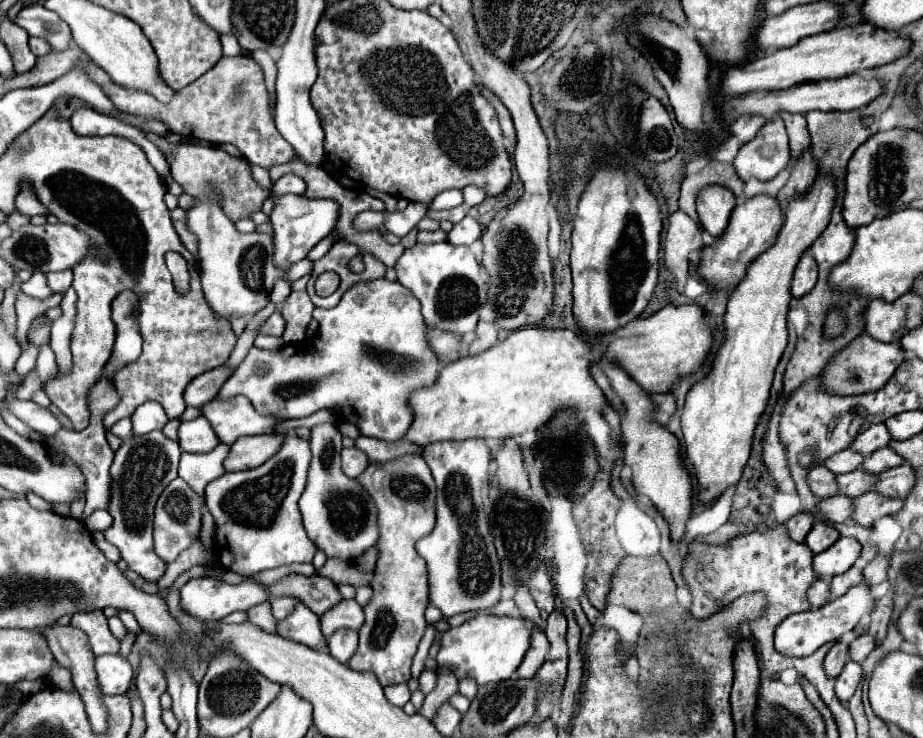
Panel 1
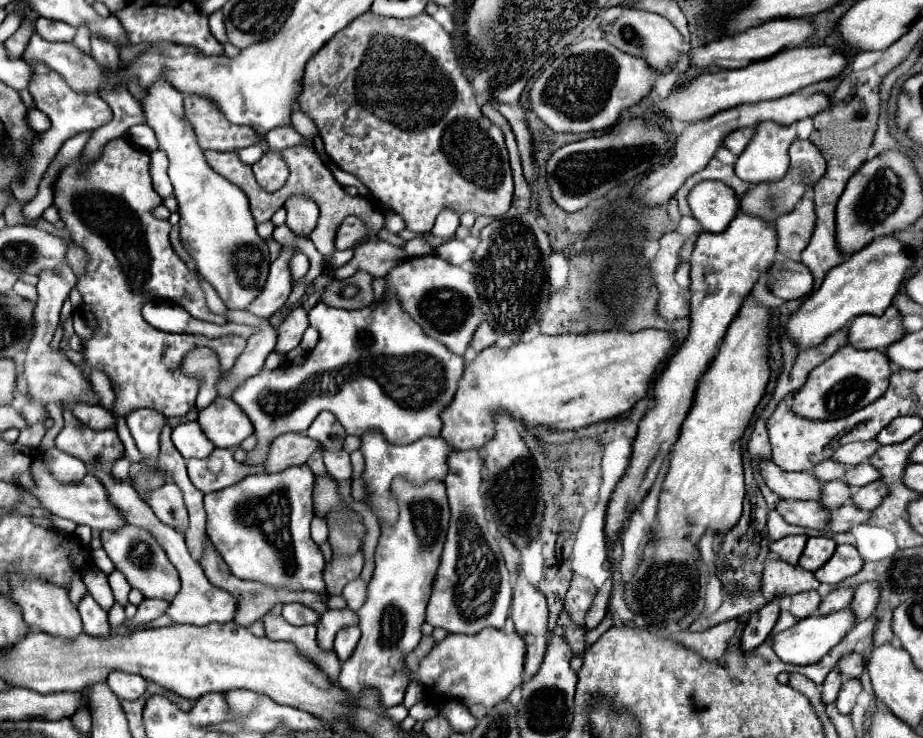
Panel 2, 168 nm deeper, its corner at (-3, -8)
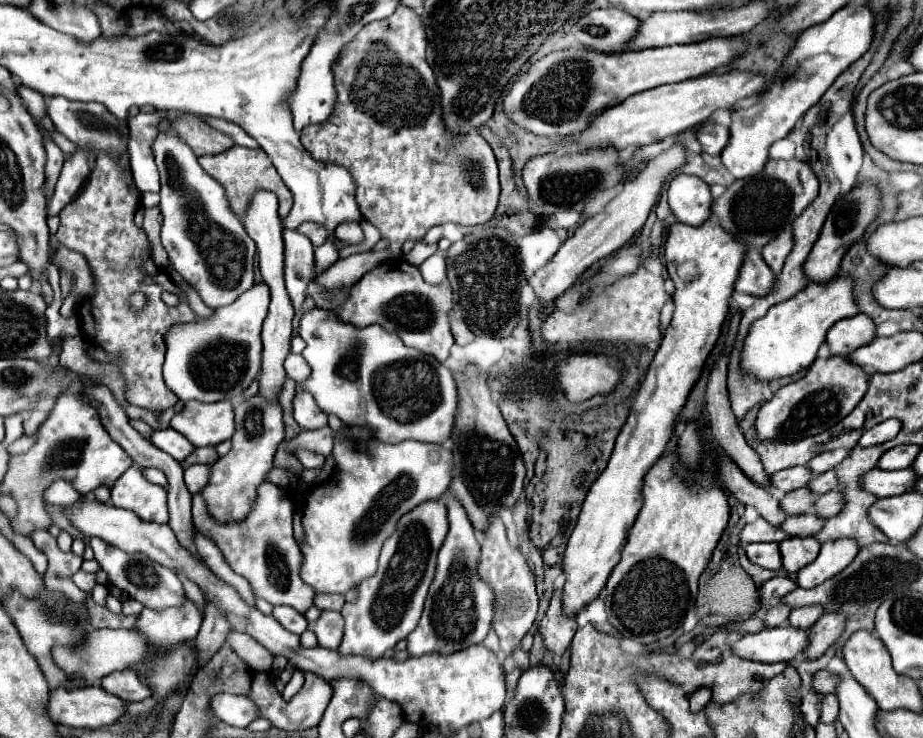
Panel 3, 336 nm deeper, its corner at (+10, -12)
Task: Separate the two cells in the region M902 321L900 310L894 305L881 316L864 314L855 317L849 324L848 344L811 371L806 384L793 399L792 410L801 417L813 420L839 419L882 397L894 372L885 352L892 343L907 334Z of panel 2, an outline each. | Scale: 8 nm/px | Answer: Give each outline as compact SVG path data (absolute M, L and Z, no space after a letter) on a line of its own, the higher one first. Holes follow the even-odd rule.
M894 305L881 316L858 315L849 324L848 344L860 350L885 351L907 334L900 310Z
M846 344L811 371L806 384L793 399L792 410L801 417L813 420L848 416L882 397L888 390L893 372L894 367L885 351L860 350Z

